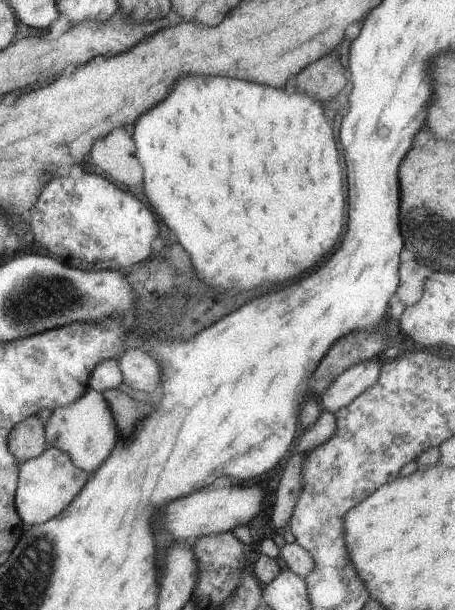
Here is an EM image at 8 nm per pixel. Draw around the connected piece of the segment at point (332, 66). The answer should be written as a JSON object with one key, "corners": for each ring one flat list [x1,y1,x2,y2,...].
{"corners":[[334,51,334,53,328,53,328,55,320,57,316,63,310,63,308,67,304,67,304,69,294,77,294,92,314,97,319,103,323,103,324,101,328,102,332,101,342,87,346,85,347,79,346,71,340,66,340,62,338,62,338,53]]}

